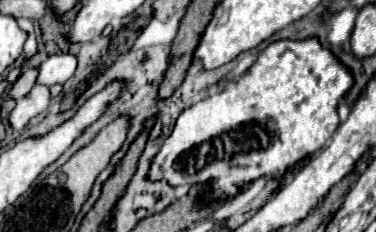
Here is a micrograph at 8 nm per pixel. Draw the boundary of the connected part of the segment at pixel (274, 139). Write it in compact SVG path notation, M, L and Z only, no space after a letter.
M318 37L274 41L260 53L258 61L240 81L230 83L200 103L194 103L178 117L172 135L164 141L152 161L150 179L164 179L174 187L210 181L212 193L206 199L224 199L236 197L242 185L260 177L274 173L282 177L290 165L320 151L330 141L340 125L338 105L352 85L352 71L342 65L330 49L322 47Z

